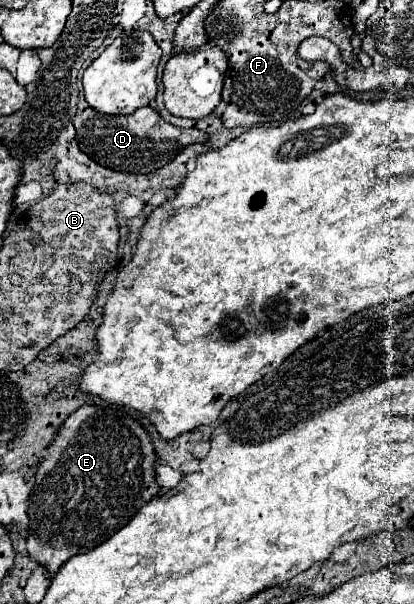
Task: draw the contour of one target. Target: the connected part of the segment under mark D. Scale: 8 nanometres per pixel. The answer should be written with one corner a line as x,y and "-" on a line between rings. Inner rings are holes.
143,106
129,116
107,116
95,112
93,108
87,108
75,116
73,124
77,130
79,148
91,160
111,170
135,174
153,172
171,162
183,148
209,140
209,136
201,130
183,130
173,124
167,124
151,106

